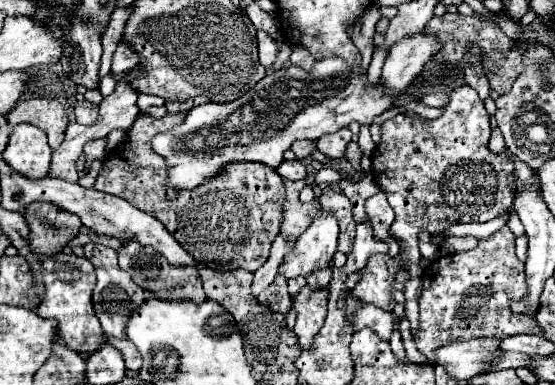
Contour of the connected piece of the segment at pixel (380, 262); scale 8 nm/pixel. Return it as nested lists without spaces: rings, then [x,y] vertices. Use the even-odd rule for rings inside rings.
[[[399,253],[395,259],[389,255],[373,255],[367,261],[367,267],[361,271],[361,281],[353,289],[351,297],[359,303],[373,303],[385,311],[393,311],[393,287],[395,273],[407,269],[405,255]]]

